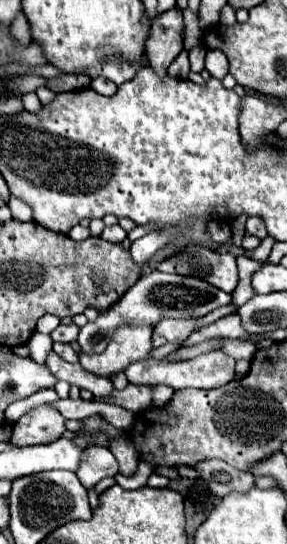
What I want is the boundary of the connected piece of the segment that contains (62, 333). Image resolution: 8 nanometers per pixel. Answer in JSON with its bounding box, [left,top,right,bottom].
[51,323,79,343]

